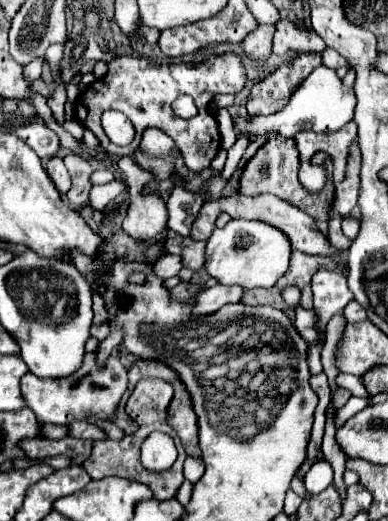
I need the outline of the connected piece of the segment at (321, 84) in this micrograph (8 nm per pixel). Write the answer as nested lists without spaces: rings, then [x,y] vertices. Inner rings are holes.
[[[327,66],[315,68],[305,82],[295,90],[293,98],[289,104],[275,114],[269,116],[235,116],[233,118],[233,128],[239,134],[249,134],[249,136],[285,136],[291,138],[293,134],[301,130],[313,130],[313,132],[333,132],[345,126],[353,118],[353,108],[355,108],[355,94],[353,90],[347,90],[341,82],[341,78],[335,74],[335,70]]]

